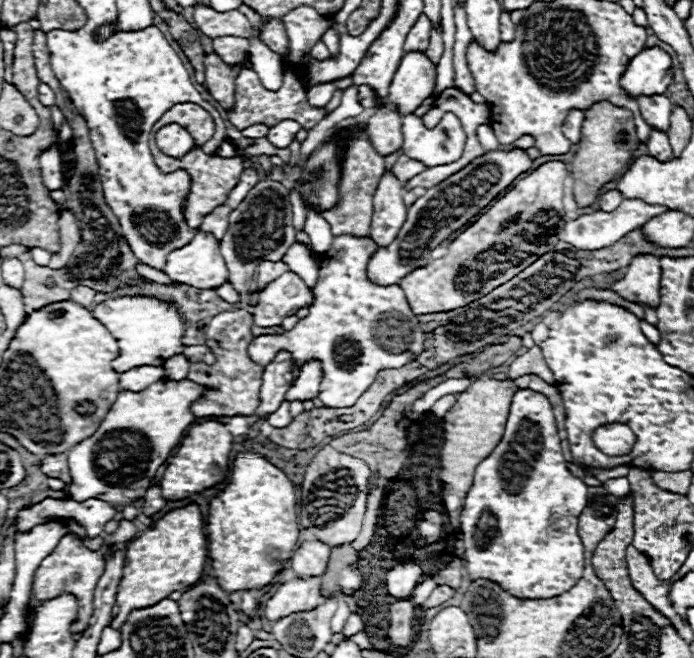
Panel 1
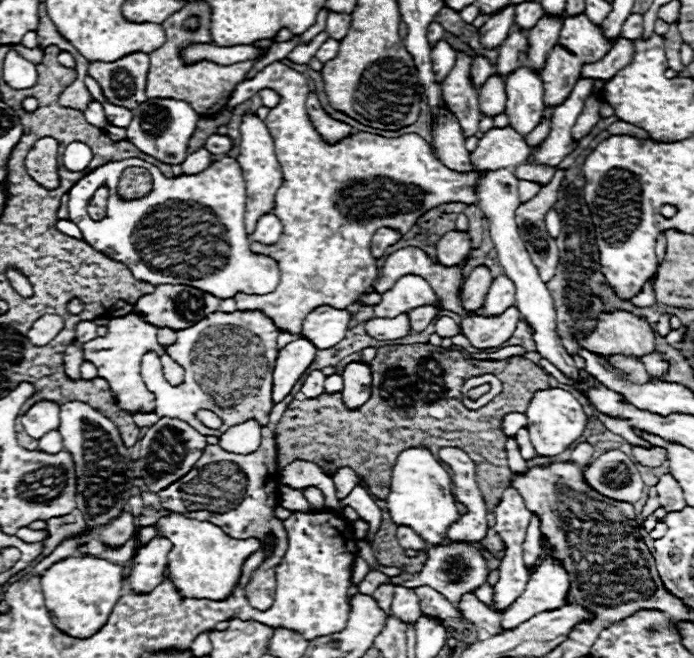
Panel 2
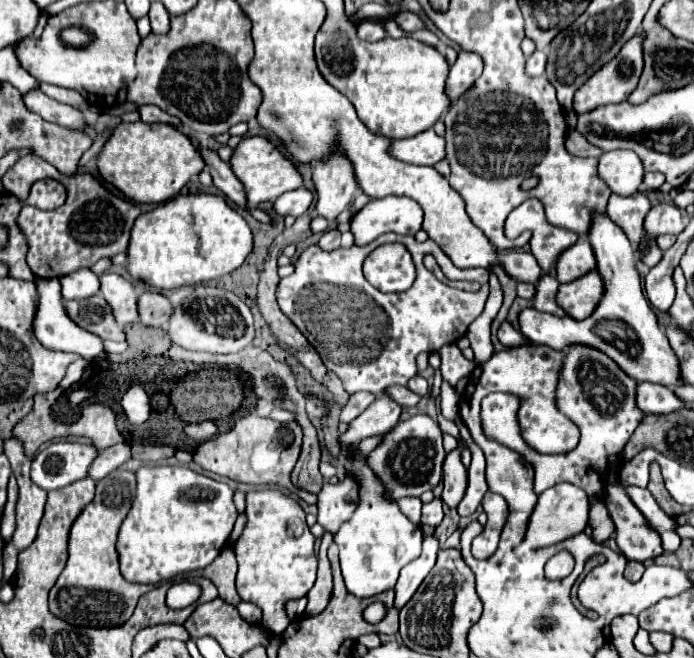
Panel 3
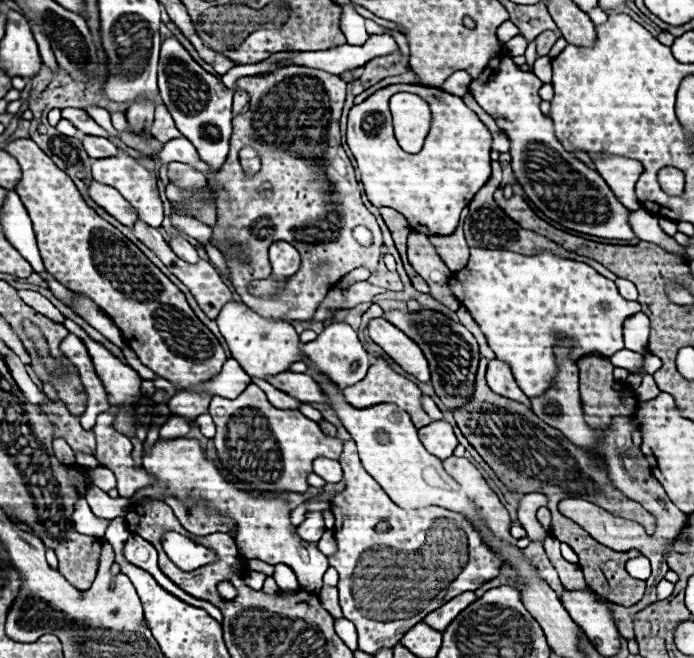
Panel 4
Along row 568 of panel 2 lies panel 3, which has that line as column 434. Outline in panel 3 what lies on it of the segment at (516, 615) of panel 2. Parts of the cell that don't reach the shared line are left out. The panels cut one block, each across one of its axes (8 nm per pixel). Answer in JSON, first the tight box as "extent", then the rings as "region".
{"extent":[396,536,440,608],"region":[[[426,536],[424,544],[422,544],[422,554],[412,560],[408,566],[402,568],[398,584],[396,584],[396,608],[402,608],[418,590],[418,586],[422,584],[422,580],[428,576],[428,572],[434,568],[436,564],[436,554],[438,554],[440,546],[438,540],[434,536]]]}

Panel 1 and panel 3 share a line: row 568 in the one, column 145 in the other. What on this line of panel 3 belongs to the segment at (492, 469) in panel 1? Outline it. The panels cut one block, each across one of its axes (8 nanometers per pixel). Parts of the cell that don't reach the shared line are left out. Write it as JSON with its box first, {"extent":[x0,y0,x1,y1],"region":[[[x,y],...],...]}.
{"extent":[116,466,238,584],"region":[[[188,466],[140,468],[136,478],[136,498],[120,528],[116,546],[122,576],[130,582],[160,584],[178,574],[202,570],[212,564],[238,518],[232,500],[234,490]]]}

